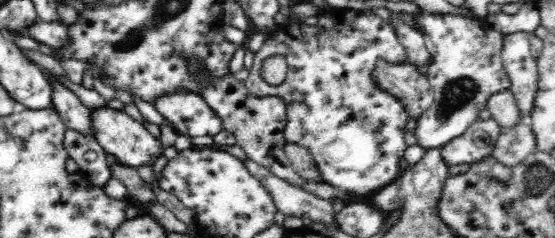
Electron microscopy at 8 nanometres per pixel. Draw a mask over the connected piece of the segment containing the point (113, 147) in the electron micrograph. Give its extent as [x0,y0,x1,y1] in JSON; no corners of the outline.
[89,105,165,169]

